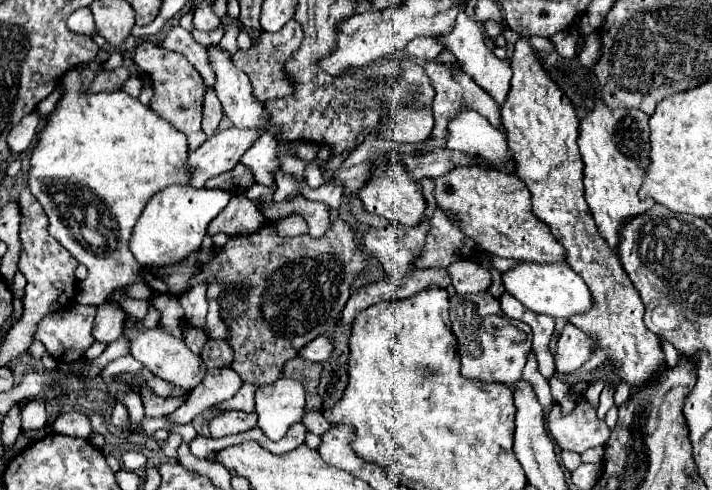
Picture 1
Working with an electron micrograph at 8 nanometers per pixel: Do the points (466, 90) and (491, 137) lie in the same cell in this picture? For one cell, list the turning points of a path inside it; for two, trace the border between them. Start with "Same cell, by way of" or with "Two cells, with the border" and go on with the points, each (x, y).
Two cells, with the border (446, 149), (448, 123), (452, 122), (459, 114), (462, 114), (462, 111), (478, 112), (497, 130), (506, 133)

